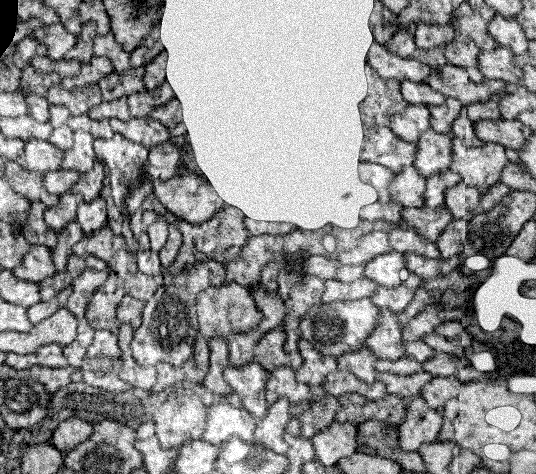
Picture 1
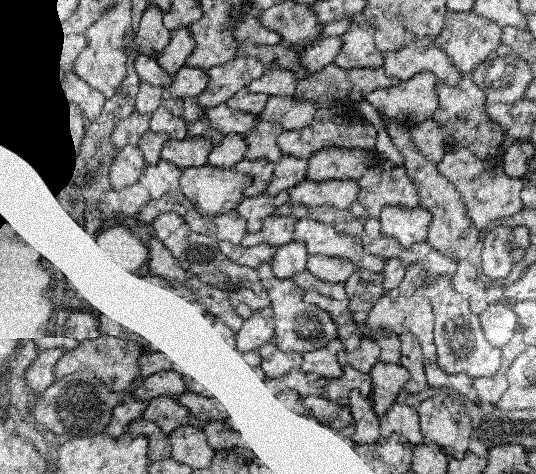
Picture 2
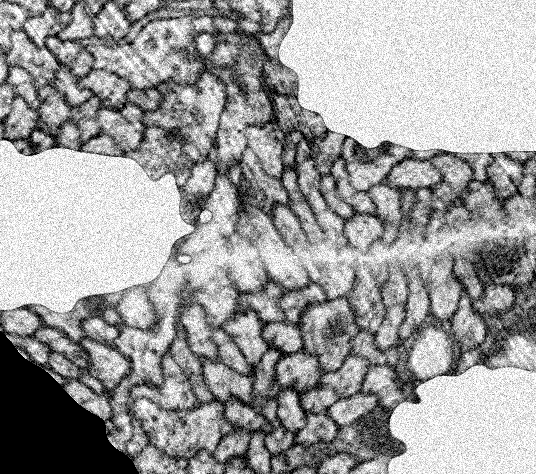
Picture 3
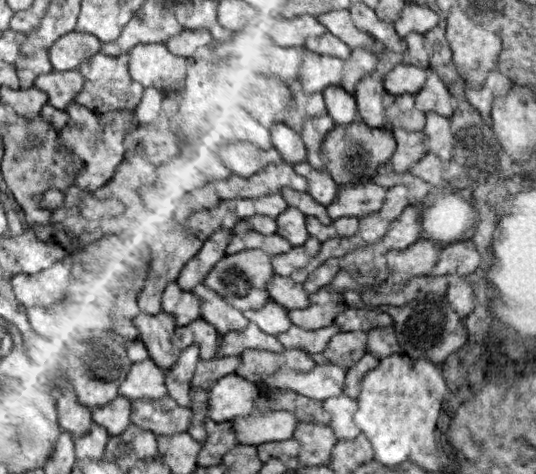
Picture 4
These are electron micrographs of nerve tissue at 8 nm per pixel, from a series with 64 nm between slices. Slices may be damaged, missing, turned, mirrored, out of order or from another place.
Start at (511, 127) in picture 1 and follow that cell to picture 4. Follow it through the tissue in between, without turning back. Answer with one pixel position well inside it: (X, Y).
(370, 92)

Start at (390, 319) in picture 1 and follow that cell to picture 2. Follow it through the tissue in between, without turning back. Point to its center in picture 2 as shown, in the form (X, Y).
(258, 329)

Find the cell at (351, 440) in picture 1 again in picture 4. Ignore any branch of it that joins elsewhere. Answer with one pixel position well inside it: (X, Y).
(229, 398)

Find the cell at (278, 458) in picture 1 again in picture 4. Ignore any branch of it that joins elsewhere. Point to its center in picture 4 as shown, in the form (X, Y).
(161, 416)

